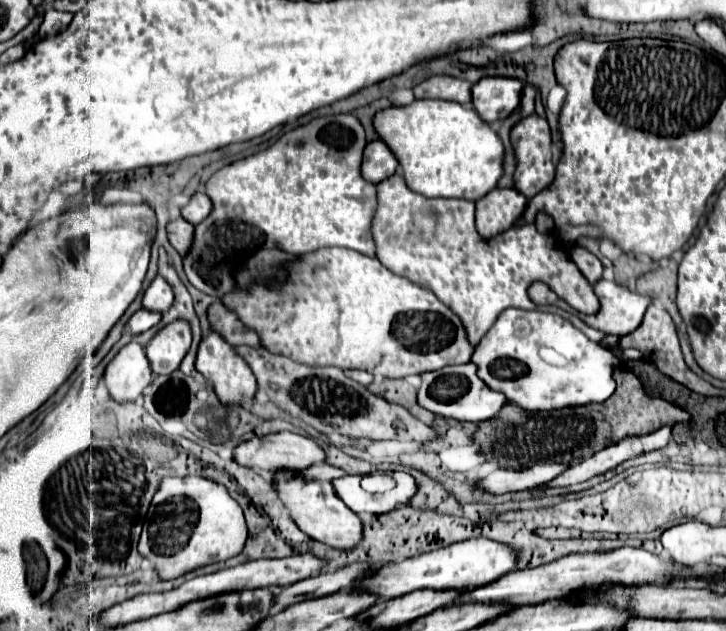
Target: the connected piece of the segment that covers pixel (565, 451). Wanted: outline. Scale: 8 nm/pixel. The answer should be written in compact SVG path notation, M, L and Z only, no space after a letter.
M617 367L613 377L617 389L613 397L603 403L565 407L557 411L525 411L519 405L509 403L497 417L479 423L475 441L483 447L489 461L501 461L501 465L509 469L527 469L541 461L563 463L577 457L591 457L627 435L645 435L663 425L671 427L679 421L689 421L687 411L665 399L649 397L641 387L641 381L629 369Z

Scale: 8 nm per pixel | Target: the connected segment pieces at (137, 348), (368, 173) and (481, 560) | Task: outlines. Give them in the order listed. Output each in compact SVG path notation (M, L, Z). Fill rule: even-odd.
M137 341L127 343L107 365L105 379L115 401L135 401L153 379L145 347Z
M375 139L365 147L361 173L367 181L379 183L379 181L391 177L397 171L397 165L399 163L397 163L397 157L393 155L393 151L381 139Z
M477 537L405 559L401 563L385 563L375 575L363 579L361 585L367 591L377 593L383 601L407 595L417 589L475 589L479 585L489 585L491 581L497 581L499 577L517 569L517 563L519 563L517 547Z

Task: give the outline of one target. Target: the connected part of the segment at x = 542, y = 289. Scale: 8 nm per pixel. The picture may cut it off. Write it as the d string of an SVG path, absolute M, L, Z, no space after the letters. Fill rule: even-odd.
M535 281L529 287L529 297L537 305L553 305L553 291L547 289L547 285L543 281Z

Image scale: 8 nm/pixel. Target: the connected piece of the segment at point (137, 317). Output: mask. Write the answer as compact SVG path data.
M139 309L131 319L129 319L129 329L133 331L133 333L143 333L143 331L147 331L147 329L151 329L151 327L155 327L159 321L161 321L161 313L155 313L155 311L151 311L151 309Z

